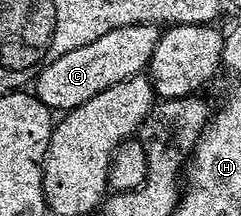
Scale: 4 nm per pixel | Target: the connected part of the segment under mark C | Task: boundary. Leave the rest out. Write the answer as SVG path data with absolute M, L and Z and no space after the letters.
M129 24L109 31L49 64L34 81L34 94L53 111L68 111L81 106L107 87L142 72L154 54L160 34L160 28L154 24Z

